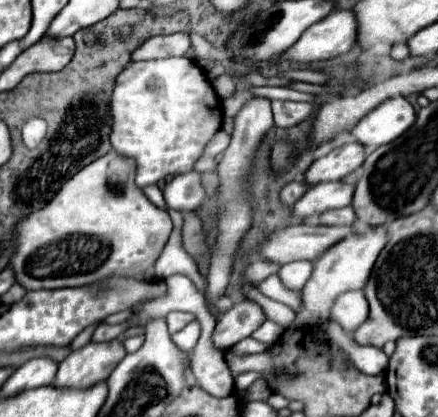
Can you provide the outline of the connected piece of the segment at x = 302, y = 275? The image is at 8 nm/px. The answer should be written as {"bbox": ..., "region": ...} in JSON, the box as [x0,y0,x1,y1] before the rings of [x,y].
{"bbox":[279,261,313,291],"region":[[[295,261],[295,263],[287,263],[287,265],[281,267],[279,279],[287,289],[301,291],[303,285],[309,281],[311,271],[313,271],[313,263],[311,261]]]}

